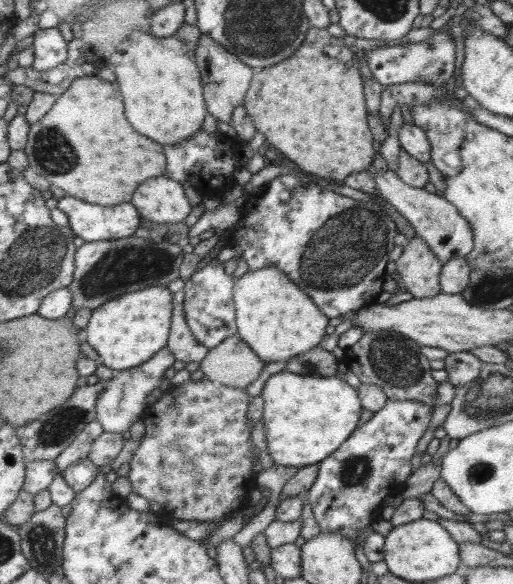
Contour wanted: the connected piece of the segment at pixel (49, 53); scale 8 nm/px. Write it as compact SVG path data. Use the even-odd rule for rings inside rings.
M58 26L48 30L37 28L32 38L35 58L31 66L34 71L46 72L66 63L68 42L62 37Z

